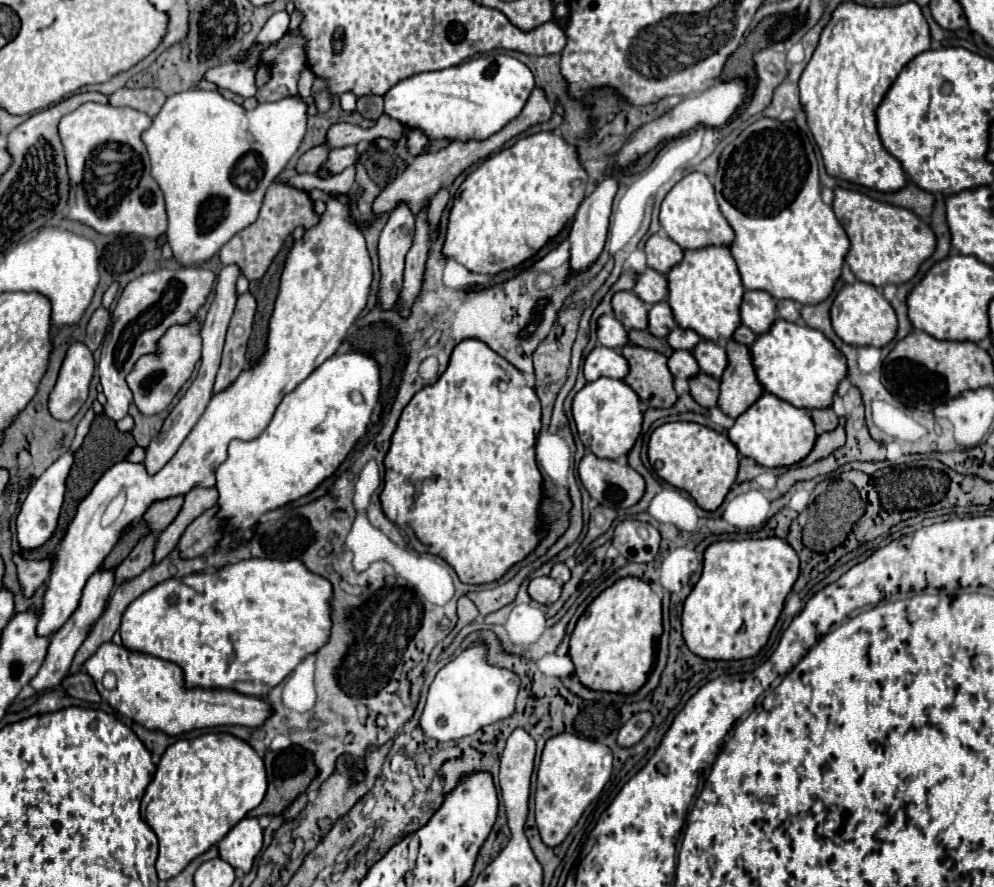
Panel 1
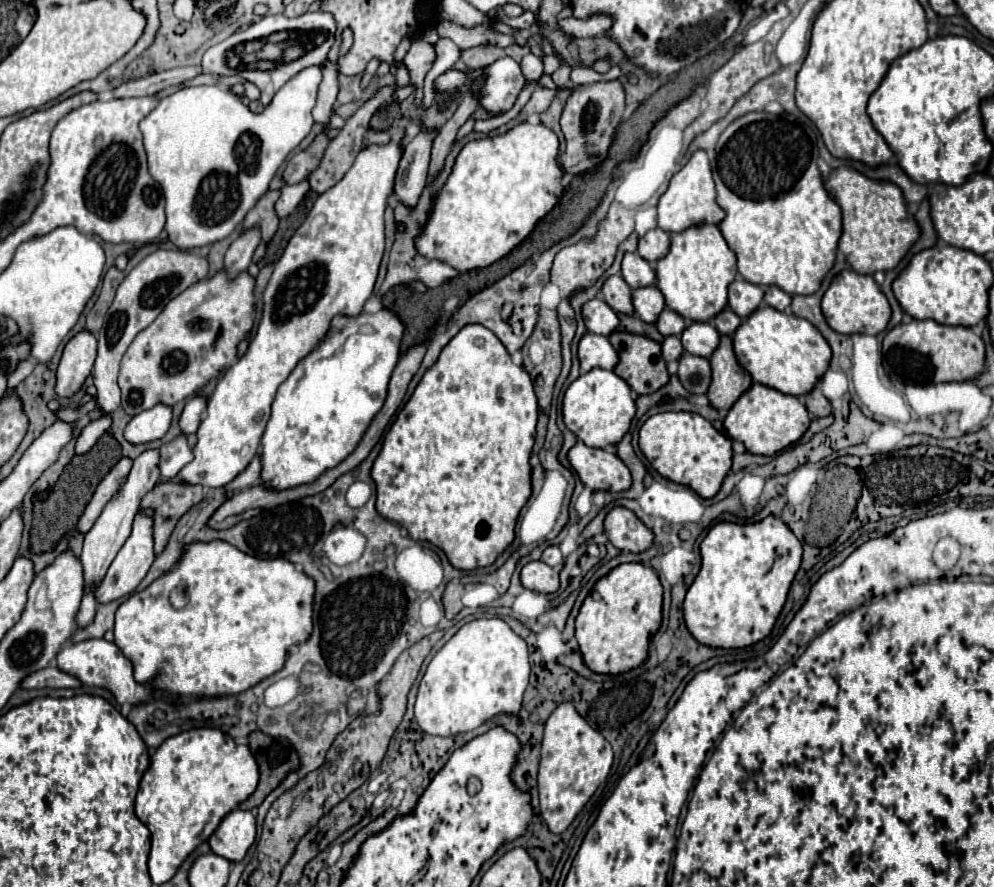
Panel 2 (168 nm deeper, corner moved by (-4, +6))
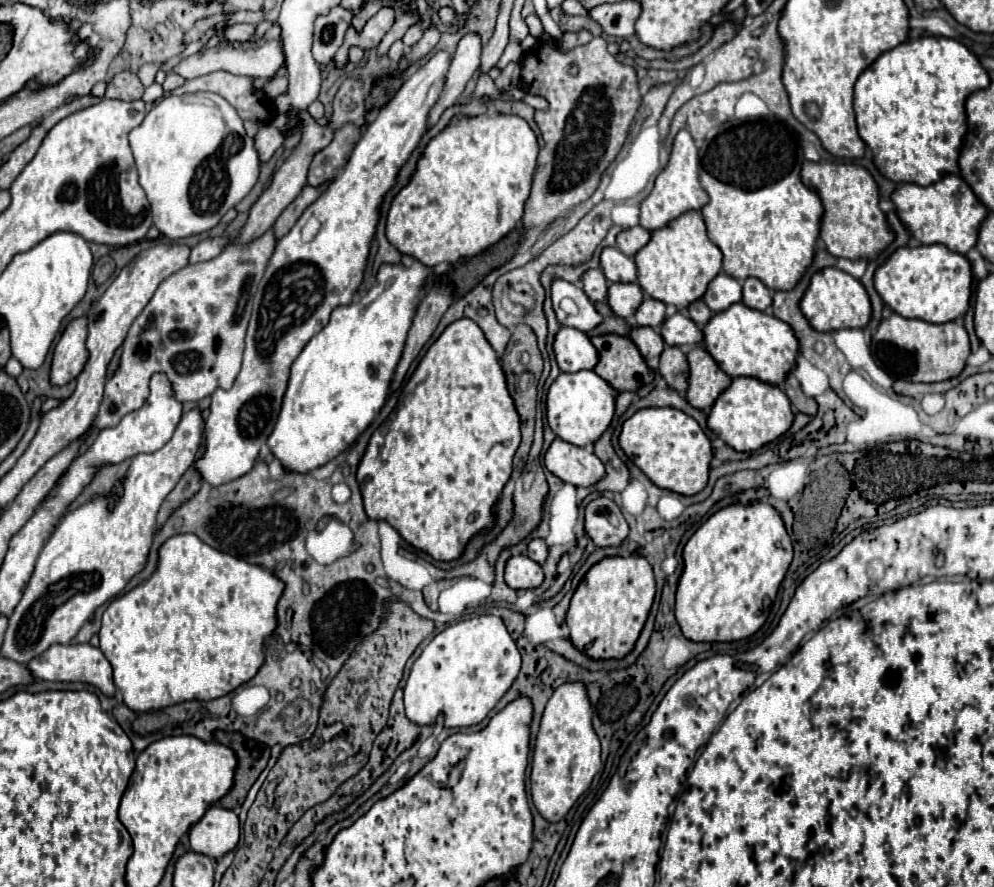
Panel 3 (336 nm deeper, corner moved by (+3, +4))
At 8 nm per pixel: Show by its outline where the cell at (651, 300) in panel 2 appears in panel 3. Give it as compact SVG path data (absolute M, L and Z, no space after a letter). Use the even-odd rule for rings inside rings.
M617 282L609 284L607 288L607 304L621 318L631 318L635 314L635 308L639 308L639 300L643 300L643 290L635 282Z

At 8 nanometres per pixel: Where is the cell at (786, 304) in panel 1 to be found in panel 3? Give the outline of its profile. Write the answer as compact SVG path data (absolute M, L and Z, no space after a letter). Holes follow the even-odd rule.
M757 278L743 280L741 302L753 310L765 310L771 306L771 290Z

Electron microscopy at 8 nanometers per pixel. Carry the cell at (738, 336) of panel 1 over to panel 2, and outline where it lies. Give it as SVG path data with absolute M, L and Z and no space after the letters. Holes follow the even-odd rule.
M726 308L722 314L718 314L718 318L714 318L714 326L720 334L734 334L740 324L742 324L740 316L734 314L730 308Z

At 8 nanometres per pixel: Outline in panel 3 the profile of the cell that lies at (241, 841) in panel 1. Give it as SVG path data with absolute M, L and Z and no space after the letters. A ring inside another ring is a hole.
M211 806L205 816L191 826L189 846L209 858L221 858L239 842L239 818L233 810Z

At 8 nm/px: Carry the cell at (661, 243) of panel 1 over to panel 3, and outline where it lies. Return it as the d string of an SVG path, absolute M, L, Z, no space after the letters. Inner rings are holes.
M633 226L633 228L623 230L623 232L617 234L617 244L615 244L615 246L617 246L625 256L633 258L635 252L639 252L639 248L643 248L643 246L649 242L649 238L651 238L651 232L649 232L649 230L641 228L641 226Z

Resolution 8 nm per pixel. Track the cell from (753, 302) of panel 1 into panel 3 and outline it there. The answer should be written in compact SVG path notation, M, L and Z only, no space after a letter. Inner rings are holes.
M719 272L707 286L707 292L703 294L703 302L711 312L721 312L723 308L729 308L731 304L739 302L739 280L733 276L727 276L725 272Z

